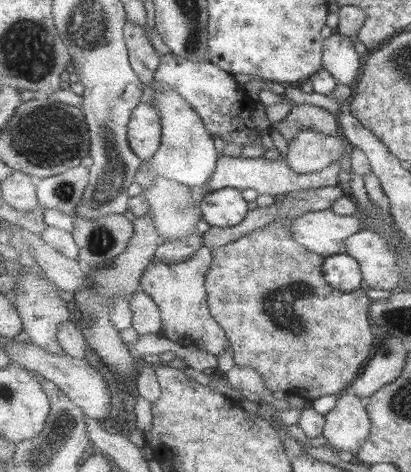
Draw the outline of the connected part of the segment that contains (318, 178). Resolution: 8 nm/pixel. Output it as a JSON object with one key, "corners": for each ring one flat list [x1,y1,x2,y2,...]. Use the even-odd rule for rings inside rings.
{"corners":[[221,155,218,160,216,171,212,174,211,180,205,184,205,186,189,186,193,196,198,201,202,196,209,192,219,190,221,188,238,188,240,191,253,188,258,190,260,194,269,194,272,196,279,196,279,194,287,195,295,190,301,190,301,188,325,188,334,187,341,182,339,181,339,174,341,174,341,166,339,160,333,163,329,168,321,170,317,173,299,174,291,168,291,165,286,159,277,158,275,160,265,159,263,157,257,158,244,158,244,157,233,157]]}

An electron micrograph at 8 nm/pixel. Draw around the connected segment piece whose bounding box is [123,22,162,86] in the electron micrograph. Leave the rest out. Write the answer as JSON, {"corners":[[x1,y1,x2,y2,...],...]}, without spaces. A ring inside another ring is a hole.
{"corners":[[137,23,125,25,123,41,128,45,130,62,137,77,145,86,152,85,161,64,162,54,151,45,145,29]]}

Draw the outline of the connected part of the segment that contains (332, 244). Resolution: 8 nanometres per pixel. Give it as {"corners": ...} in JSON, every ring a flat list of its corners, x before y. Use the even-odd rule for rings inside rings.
{"corners":[[333,210,309,212,291,220,289,233,305,248,325,257,347,253,345,240,365,229,358,214,338,216]]}

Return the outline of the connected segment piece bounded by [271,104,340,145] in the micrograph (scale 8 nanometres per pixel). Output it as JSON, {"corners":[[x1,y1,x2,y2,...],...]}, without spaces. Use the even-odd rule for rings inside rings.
{"corners":[[303,104,293,106,290,113,281,121,274,122,271,126,287,140,289,145,300,134,301,130,315,130,322,134,332,136,339,128,337,116,327,112,325,108]]}

